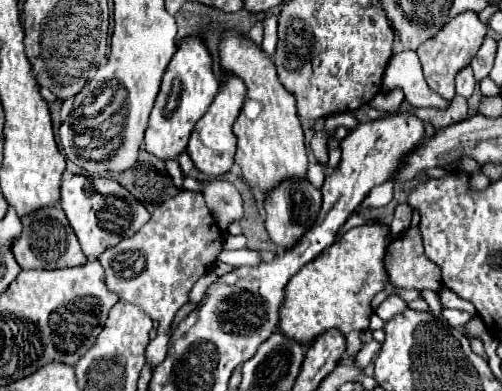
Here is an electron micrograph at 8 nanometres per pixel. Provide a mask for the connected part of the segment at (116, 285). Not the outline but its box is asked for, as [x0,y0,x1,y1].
[97,189,223,369]

